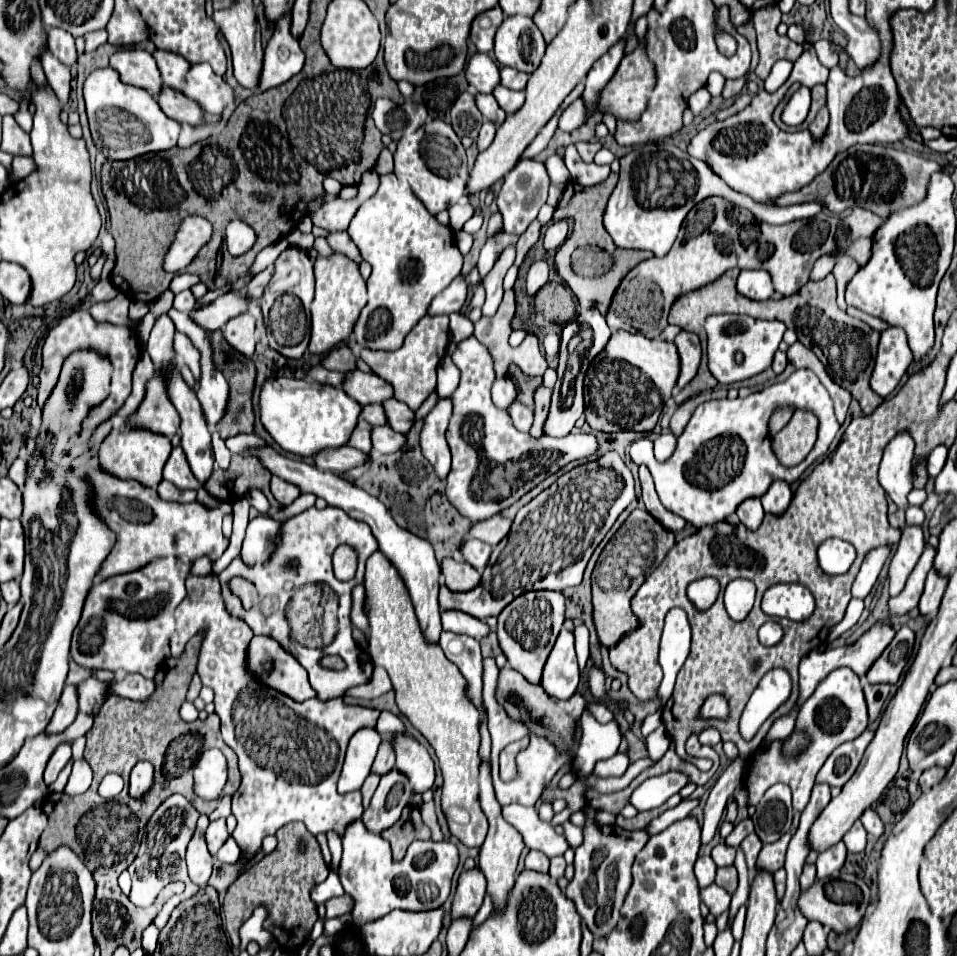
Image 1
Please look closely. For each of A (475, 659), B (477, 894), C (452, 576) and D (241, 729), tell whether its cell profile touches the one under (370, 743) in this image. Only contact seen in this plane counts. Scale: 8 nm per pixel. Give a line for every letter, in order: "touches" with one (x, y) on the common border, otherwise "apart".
A: apart
B: apart
C: apart
D: touches (344, 759)

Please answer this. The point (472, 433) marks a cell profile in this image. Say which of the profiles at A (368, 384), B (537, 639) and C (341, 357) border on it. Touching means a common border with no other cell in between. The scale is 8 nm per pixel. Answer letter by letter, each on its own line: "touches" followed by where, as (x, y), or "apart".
A: apart
B: apart
C: apart

